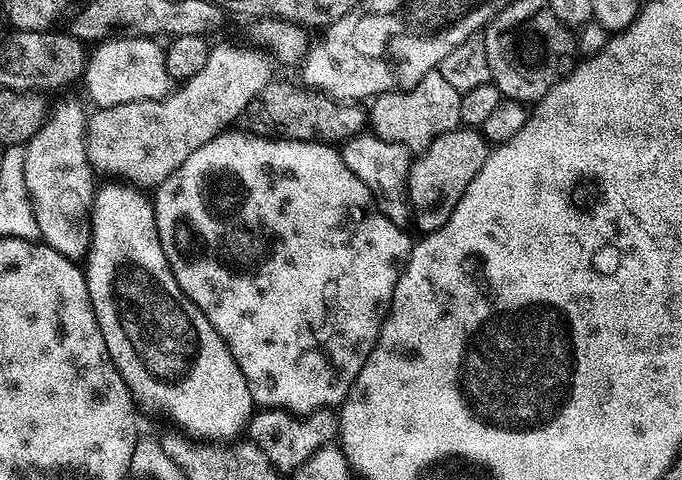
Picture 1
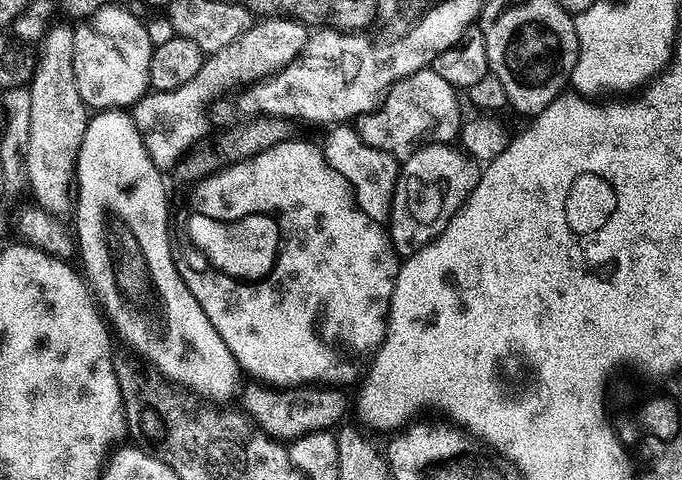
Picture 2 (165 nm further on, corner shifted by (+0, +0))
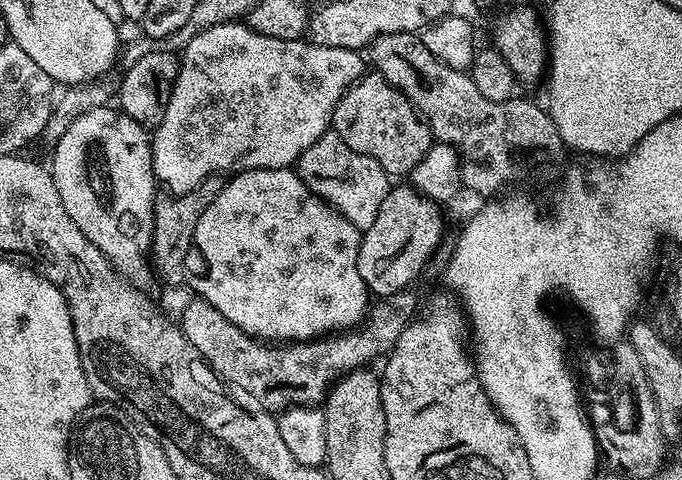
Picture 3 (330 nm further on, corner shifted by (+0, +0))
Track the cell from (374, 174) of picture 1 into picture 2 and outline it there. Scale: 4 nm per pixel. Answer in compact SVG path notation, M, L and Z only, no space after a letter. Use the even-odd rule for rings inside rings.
M338 124L322 143L324 161L327 162L346 182L350 182L352 193L356 195L356 204L371 220L387 221L392 215L392 199L396 189L396 180L400 177L400 164L397 157L386 154L382 150L374 150L374 146L366 146L356 133L355 127Z

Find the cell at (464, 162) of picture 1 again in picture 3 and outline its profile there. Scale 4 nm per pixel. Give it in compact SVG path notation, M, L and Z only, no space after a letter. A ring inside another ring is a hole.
M412 186L389 187L374 226L363 229L358 250L358 274L362 274L362 282L366 282L373 297L387 298L405 291L427 266L444 236L444 212L440 208L443 207L437 201Z

